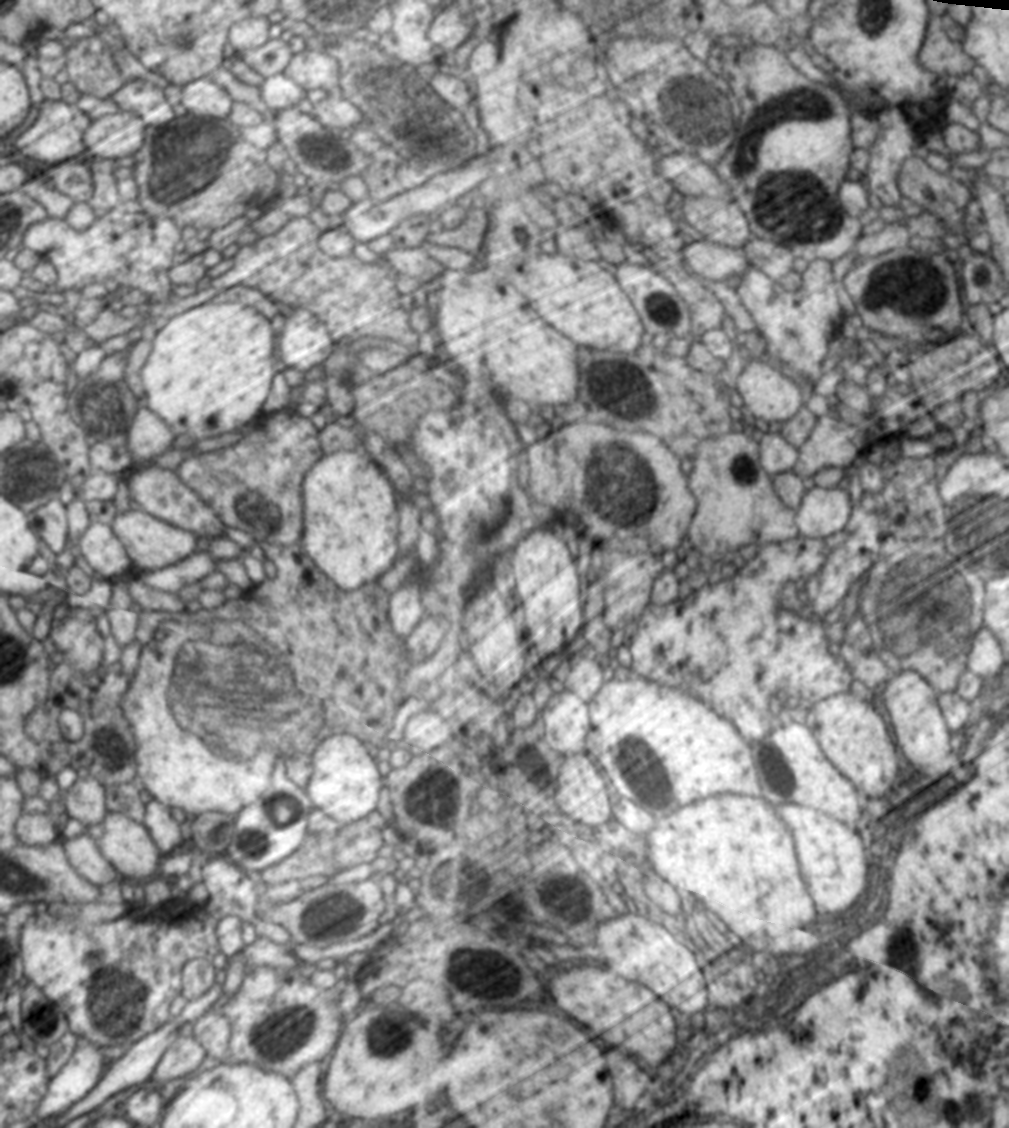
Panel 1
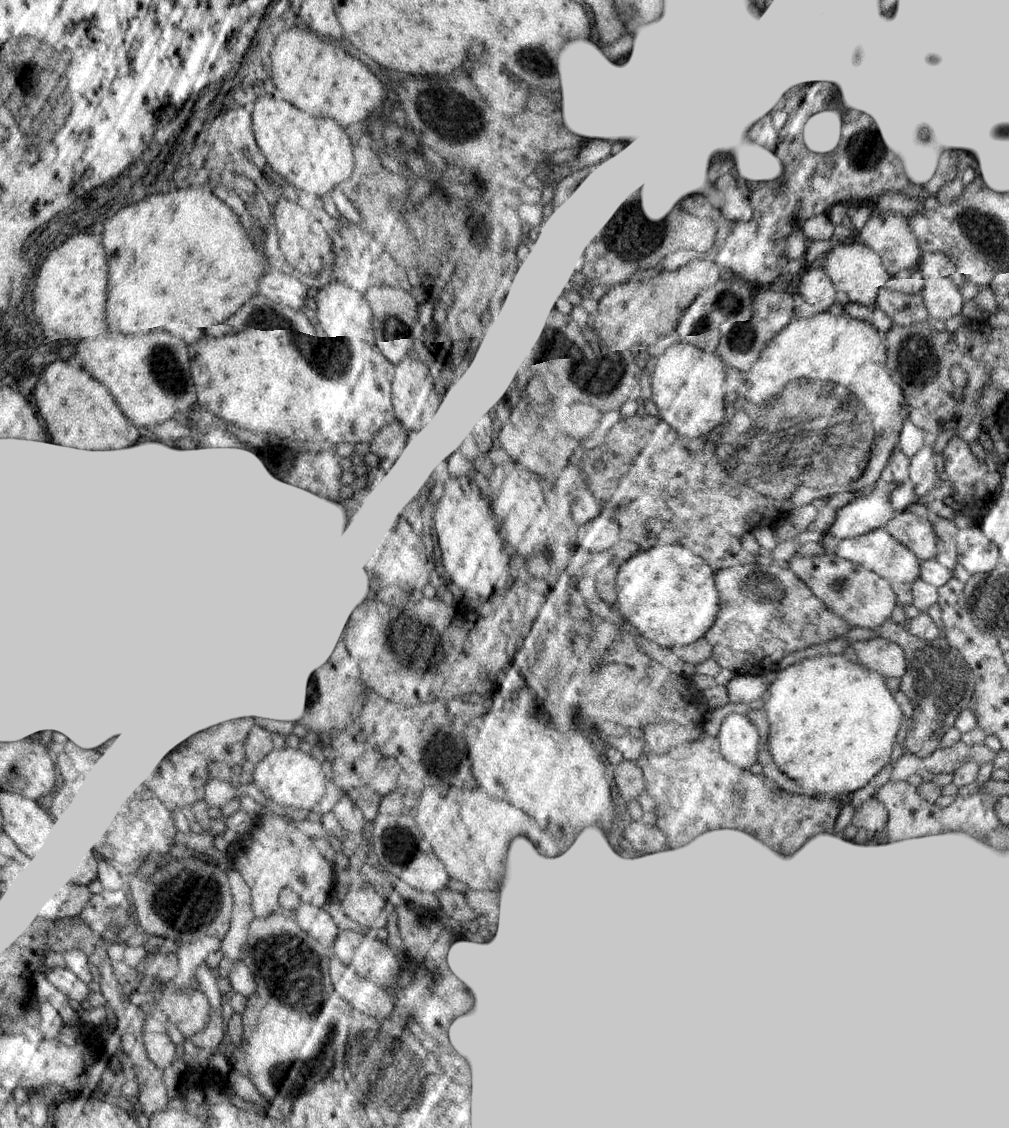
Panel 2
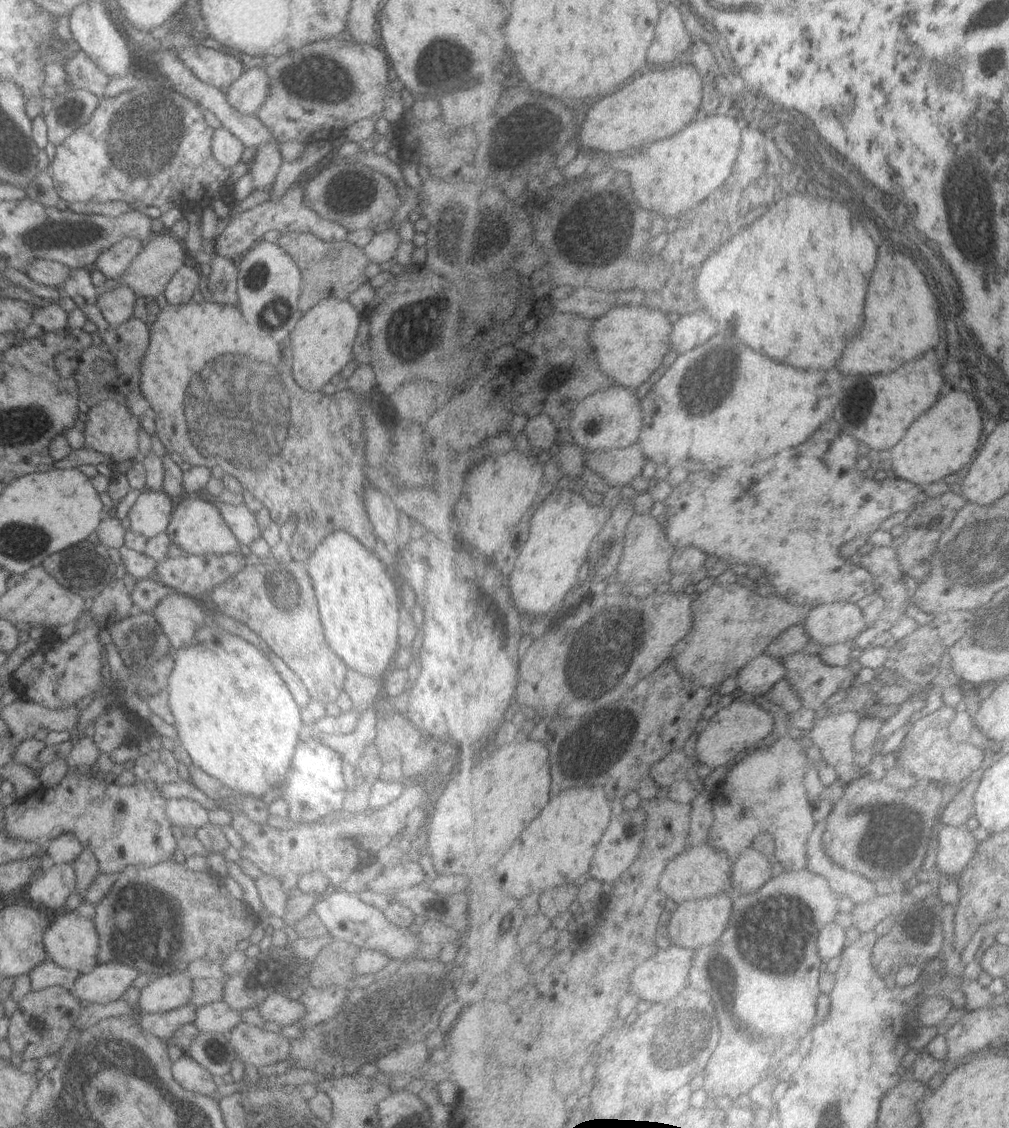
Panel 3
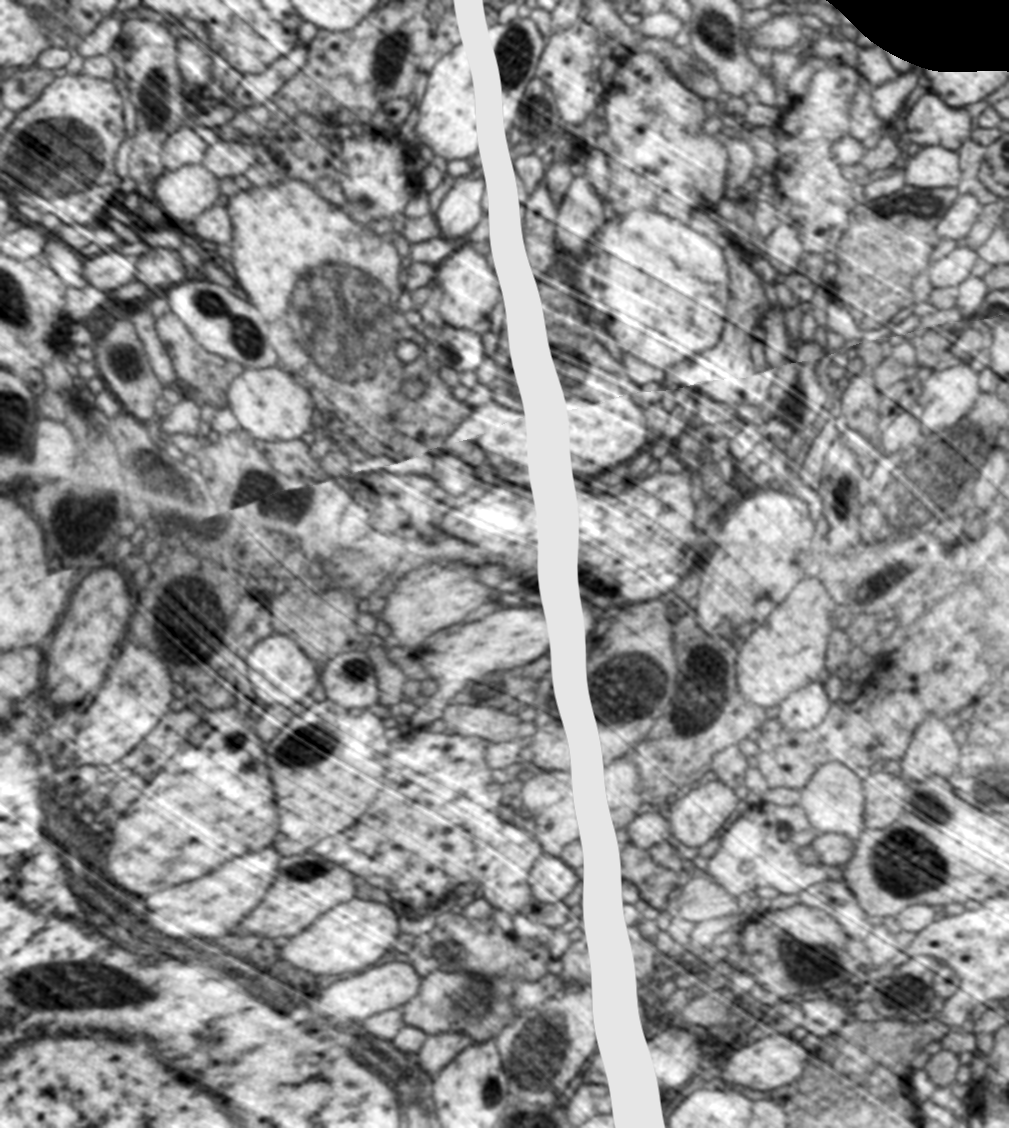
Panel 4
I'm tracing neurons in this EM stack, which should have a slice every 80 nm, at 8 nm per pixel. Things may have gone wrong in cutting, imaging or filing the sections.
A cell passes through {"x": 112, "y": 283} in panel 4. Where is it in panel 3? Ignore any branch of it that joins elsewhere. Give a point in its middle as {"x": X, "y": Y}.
{"x": 265, "y": 165}

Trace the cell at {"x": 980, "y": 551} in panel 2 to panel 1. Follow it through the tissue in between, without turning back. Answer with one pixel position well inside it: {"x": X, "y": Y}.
{"x": 47, "y": 522}

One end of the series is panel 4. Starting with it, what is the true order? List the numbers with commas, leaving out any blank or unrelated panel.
4, 3, 1, 2

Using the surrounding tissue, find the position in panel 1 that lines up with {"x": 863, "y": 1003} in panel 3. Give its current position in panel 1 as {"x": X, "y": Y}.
{"x": 898, "y": 143}

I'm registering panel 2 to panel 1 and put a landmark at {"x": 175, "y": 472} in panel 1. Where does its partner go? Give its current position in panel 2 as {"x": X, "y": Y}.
{"x": 856, "y": 616}

